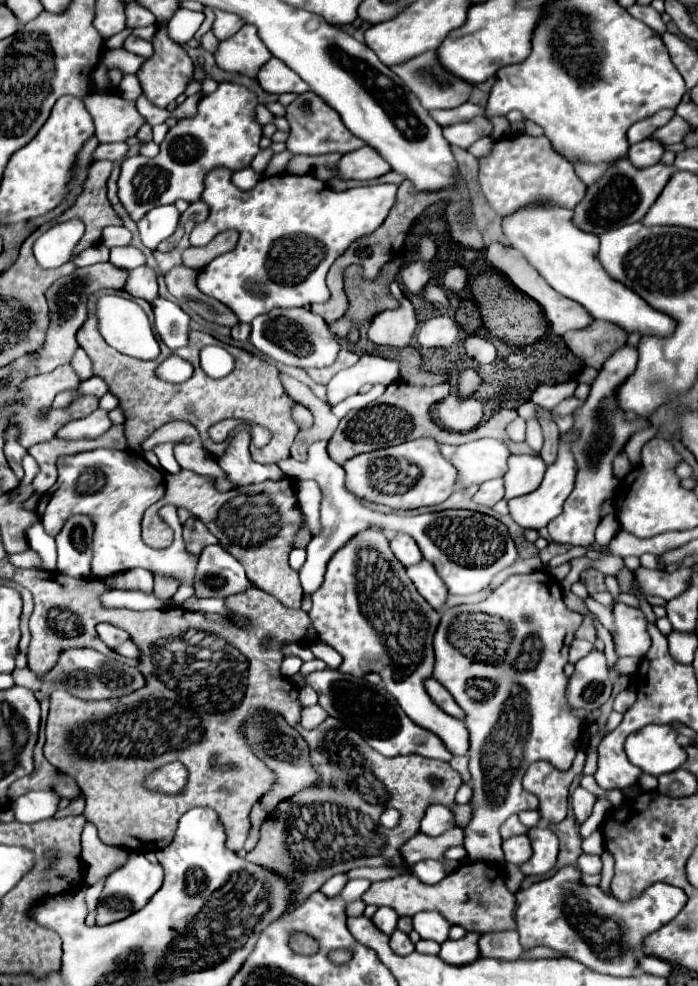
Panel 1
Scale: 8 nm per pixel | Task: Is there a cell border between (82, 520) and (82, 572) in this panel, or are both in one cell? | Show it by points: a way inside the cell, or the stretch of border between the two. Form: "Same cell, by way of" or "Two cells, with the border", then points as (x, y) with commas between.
Same cell, by way of (88, 531), (86, 558)

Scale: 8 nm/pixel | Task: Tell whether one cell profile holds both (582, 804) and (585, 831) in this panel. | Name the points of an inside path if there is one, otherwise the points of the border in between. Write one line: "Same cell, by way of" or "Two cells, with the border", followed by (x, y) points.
Two cells, with the border (581, 824), (583, 824), (590, 817), (597, 798)

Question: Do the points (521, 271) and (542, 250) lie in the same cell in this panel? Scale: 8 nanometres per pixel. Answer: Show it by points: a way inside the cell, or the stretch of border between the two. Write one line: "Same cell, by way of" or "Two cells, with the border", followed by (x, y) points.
Two cells, with the border (512, 246), (524, 255), (526, 261), (538, 271), (554, 291), (579, 303), (579, 306), (582, 306), (583, 310), (586, 310), (590, 316)

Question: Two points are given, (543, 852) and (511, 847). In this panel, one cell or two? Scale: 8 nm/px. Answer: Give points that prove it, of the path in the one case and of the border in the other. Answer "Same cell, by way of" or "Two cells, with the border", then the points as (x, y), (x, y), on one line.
Two cells, with the border (520, 866), (524, 865), (524, 863), (527, 863), (532, 858), (533, 851), (530, 845), (530, 840), (528, 839), (527, 835)

